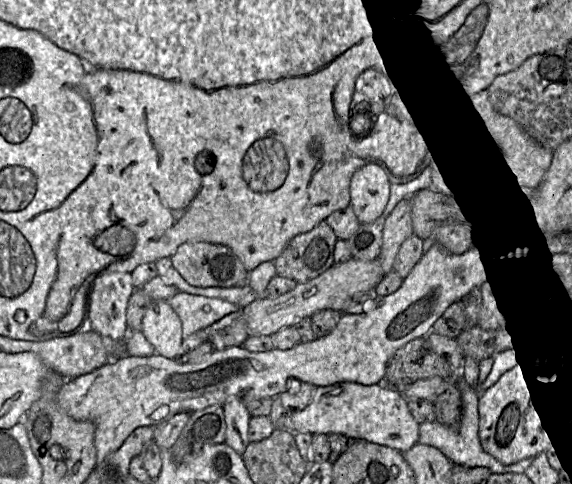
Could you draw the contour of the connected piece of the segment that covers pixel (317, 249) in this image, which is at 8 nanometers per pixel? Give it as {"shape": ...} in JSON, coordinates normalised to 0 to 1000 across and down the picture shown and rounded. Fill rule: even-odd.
{"shape":[[[565,457],[538,479],[510,494],[479,537],[488,570],[521,585],[542,581],[586,548],[584,517],[591,490]]]}

